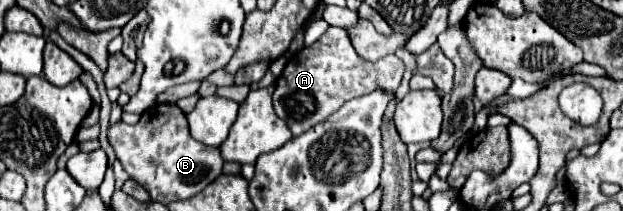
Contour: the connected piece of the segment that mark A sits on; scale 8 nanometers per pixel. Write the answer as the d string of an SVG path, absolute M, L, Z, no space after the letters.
M331 26L315 44L305 46L289 60L277 80L273 106L277 116L287 122L291 134L299 136L317 122L325 122L325 118L339 110L339 106L343 106L347 100L369 94L375 88L397 90L403 72L405 64L395 54L389 54L377 62L363 60L355 54L347 32Z

